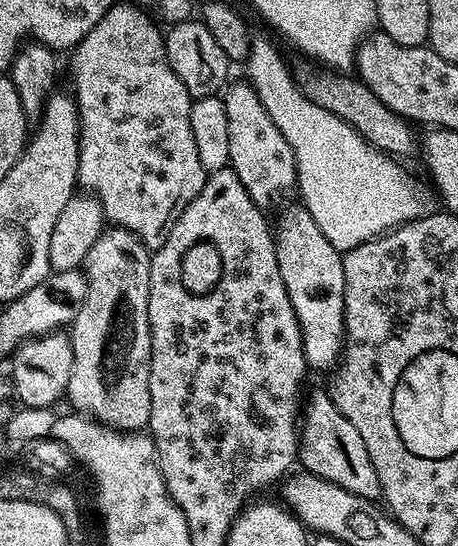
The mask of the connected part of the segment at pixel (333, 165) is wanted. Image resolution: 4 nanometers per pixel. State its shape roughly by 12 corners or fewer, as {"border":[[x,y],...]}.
{"border":[[254,36],[247,84],[342,251],[430,212],[402,162],[301,94]]}

